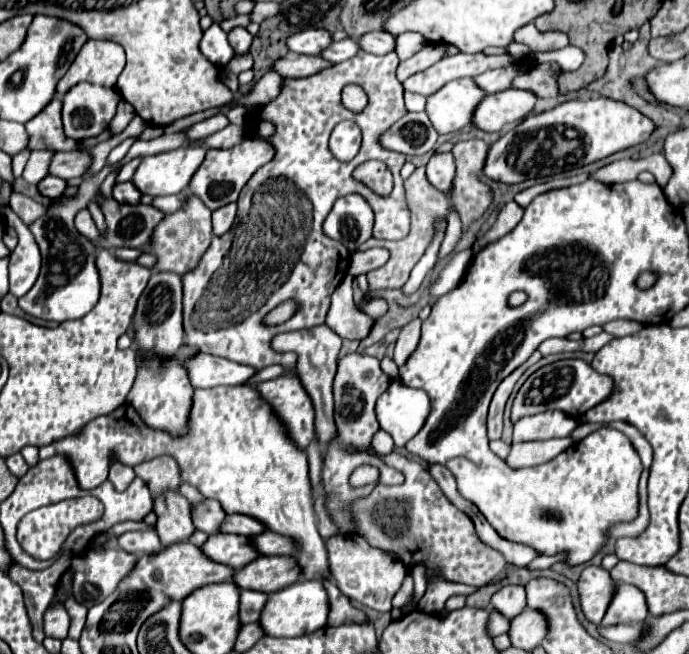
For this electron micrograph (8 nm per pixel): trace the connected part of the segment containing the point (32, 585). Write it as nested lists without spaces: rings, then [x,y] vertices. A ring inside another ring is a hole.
[[[62,552],[60,558],[46,570],[26,570],[18,564],[12,564],[8,568],[8,576],[20,584],[22,592],[24,592],[24,602],[26,602],[26,610],[35,631],[43,625],[44,612],[48,608],[48,604],[54,598],[54,592],[58,588],[60,578],[64,576],[64,572],[70,568],[72,562],[72,552]]]

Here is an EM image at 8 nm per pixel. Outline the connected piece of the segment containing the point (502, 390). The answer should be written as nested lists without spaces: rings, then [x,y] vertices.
[[[534,352],[534,354],[530,356],[530,362],[528,362],[528,364],[524,364],[524,366],[522,366],[522,368],[518,368],[518,370],[514,370],[514,372],[504,380],[504,382],[500,382],[500,386],[498,386],[498,390],[496,390],[494,398],[492,398],[492,404],[490,404],[490,412],[488,412],[489,441],[498,440],[498,438],[502,436],[504,406],[506,406],[506,402],[508,402],[510,394],[512,394],[514,384],[516,384],[516,382],[518,382],[518,378],[526,372],[526,368],[530,368],[532,364],[536,364],[540,358],[542,358],[542,354],[540,354],[540,352]]]

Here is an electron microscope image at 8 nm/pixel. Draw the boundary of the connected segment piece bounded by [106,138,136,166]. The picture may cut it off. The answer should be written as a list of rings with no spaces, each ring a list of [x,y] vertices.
[[[128,138],[128,140],[124,140],[120,146],[116,146],[116,148],[110,152],[110,156],[108,156],[106,164],[110,164],[110,166],[118,164],[118,162],[126,156],[126,152],[128,152],[128,150],[130,150],[130,146],[134,144],[134,140],[136,140],[136,138]]]

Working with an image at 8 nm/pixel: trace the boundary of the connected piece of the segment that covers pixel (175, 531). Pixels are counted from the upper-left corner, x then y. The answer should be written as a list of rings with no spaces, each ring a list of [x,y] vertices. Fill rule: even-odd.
[[[168,490],[160,496],[156,496],[154,512],[158,516],[156,532],[162,540],[162,546],[170,546],[174,542],[184,542],[194,532],[190,504],[180,492]]]

